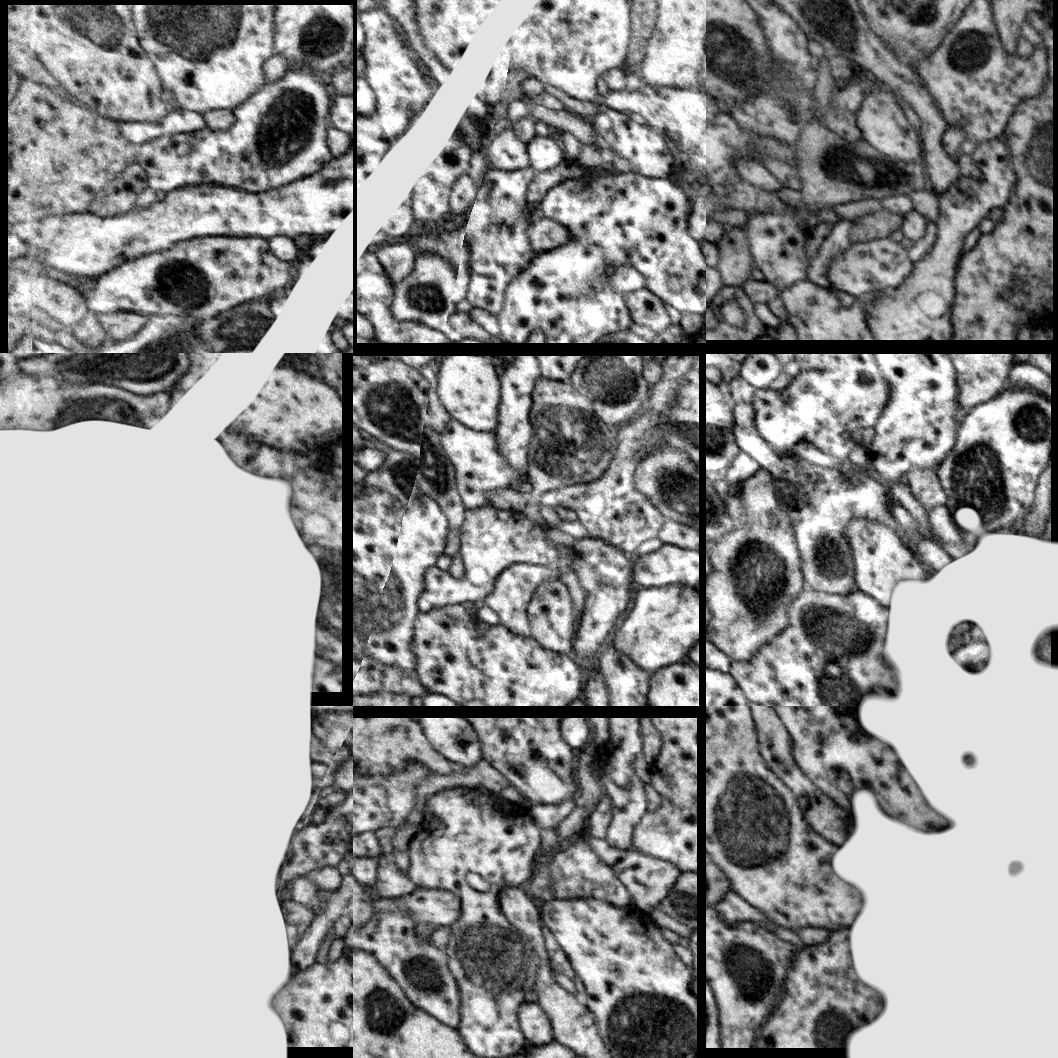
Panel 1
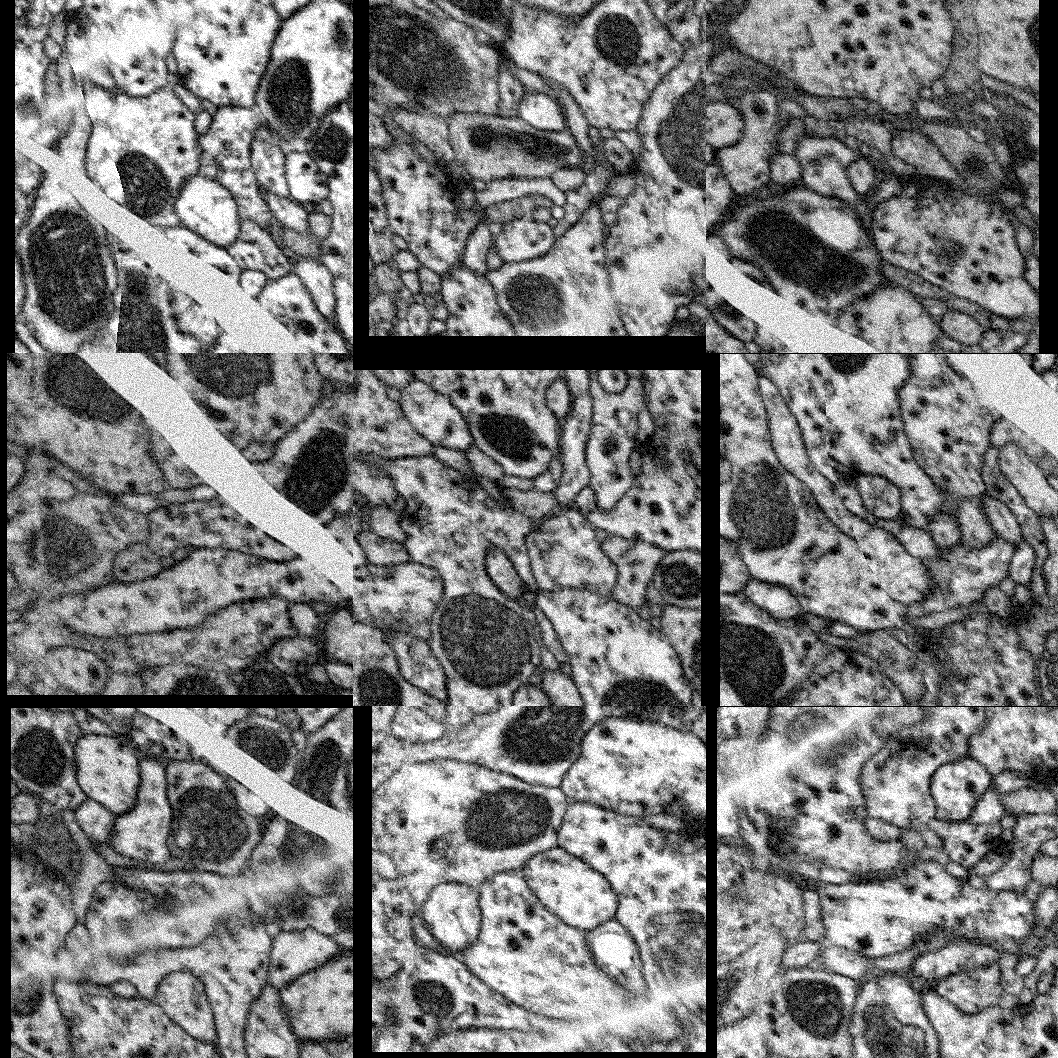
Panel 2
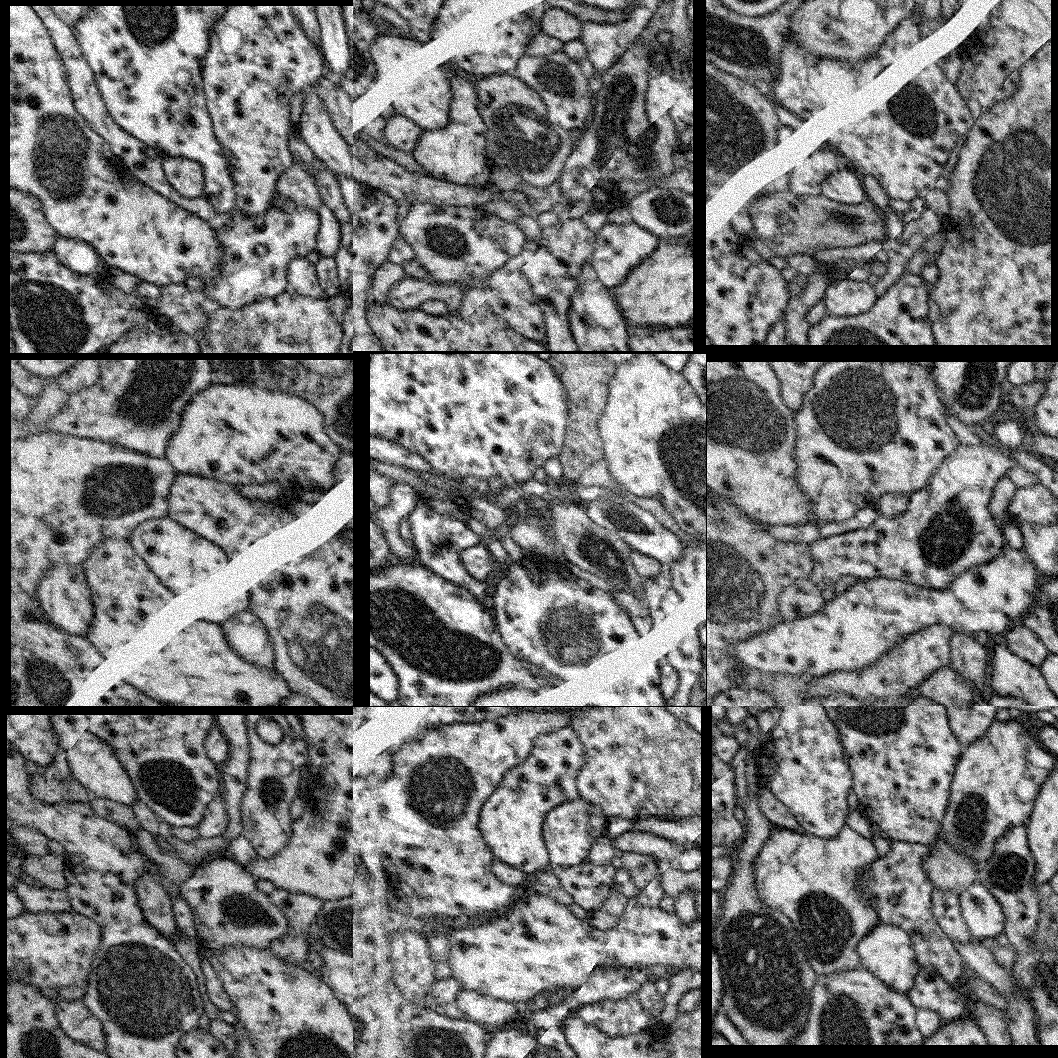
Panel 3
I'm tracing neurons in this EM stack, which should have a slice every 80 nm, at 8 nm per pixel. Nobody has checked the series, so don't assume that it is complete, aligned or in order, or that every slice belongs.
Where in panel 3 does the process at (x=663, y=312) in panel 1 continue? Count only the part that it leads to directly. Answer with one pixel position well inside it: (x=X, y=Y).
(x=559, y=24)

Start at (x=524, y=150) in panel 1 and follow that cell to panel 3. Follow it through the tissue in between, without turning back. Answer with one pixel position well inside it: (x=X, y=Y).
(x=441, y=539)

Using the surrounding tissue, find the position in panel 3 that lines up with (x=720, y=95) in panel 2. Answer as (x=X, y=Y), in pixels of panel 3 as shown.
(x=1030, y=477)

